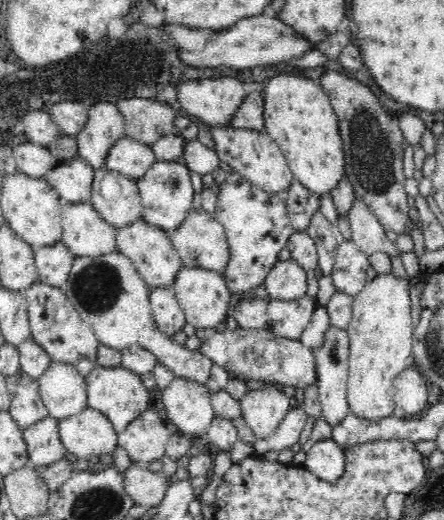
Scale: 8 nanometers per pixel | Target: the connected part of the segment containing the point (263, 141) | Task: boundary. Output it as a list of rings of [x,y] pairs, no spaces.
[[[213,127],[210,129],[216,145],[216,155],[221,162],[229,164],[239,175],[261,189],[274,194],[283,195],[294,180],[293,172],[289,169],[283,152],[265,131],[232,127]]]

